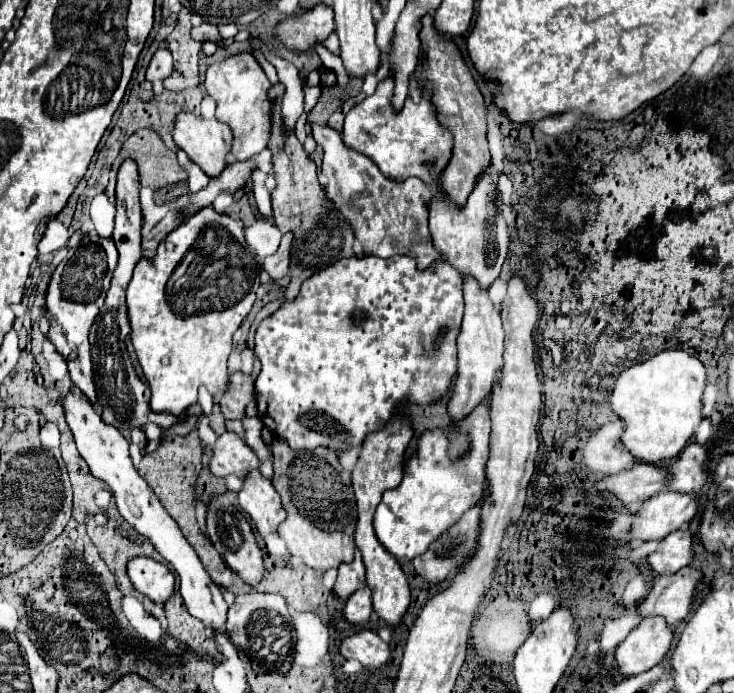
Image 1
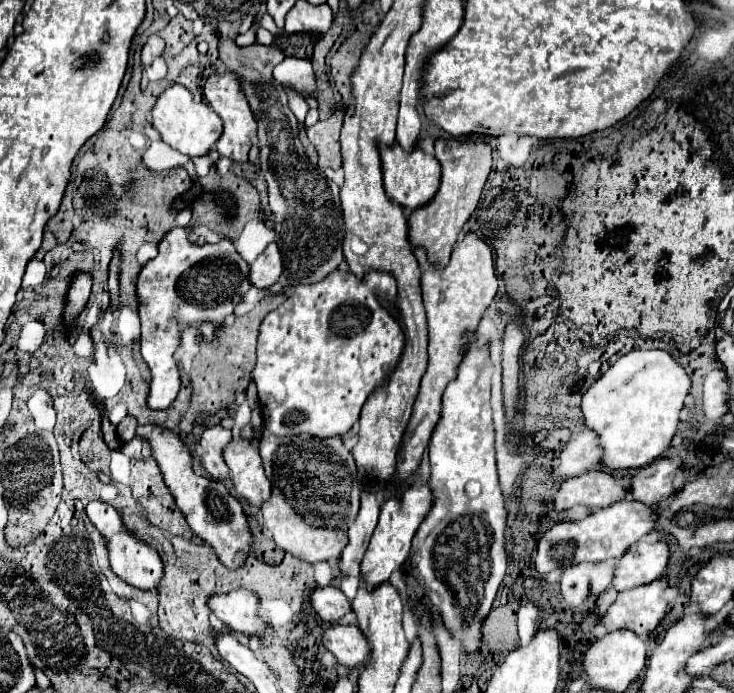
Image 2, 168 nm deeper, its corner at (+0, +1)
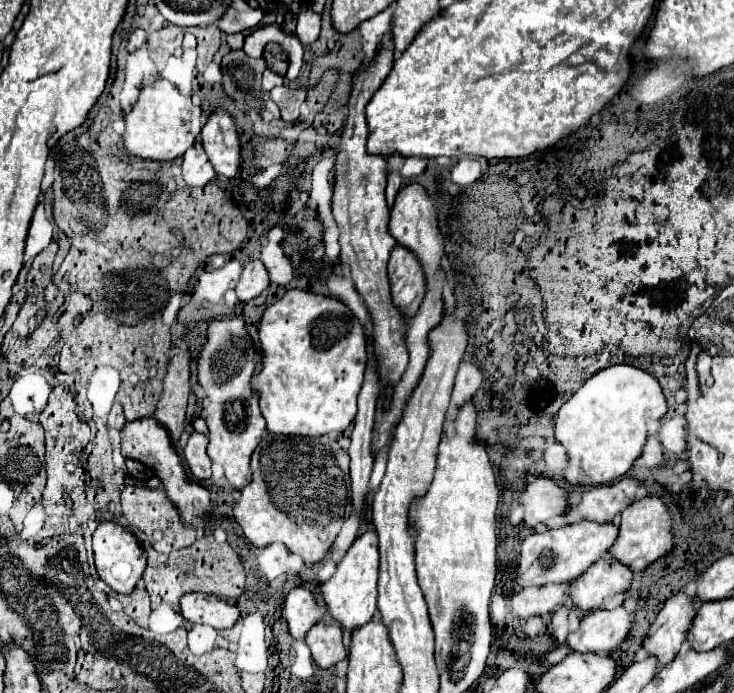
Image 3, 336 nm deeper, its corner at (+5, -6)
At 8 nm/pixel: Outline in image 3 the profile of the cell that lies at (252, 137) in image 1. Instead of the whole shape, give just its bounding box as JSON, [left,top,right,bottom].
[200,110,242,178]

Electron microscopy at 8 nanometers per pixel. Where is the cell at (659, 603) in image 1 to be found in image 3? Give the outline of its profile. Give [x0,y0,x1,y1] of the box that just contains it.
[566,606,634,654]

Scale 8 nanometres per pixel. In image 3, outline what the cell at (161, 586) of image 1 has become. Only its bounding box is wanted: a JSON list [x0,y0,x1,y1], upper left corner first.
[92,522,146,594]

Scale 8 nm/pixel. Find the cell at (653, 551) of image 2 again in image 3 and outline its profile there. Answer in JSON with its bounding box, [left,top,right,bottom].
[572,556,634,610]

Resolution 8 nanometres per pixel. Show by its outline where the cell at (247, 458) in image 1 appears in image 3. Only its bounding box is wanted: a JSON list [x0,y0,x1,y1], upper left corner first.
[184,432,212,480]

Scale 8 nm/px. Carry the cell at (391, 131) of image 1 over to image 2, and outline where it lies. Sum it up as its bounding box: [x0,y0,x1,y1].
[381,143,441,211]

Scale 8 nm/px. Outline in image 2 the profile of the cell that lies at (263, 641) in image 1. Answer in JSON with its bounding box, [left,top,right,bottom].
[207,589,263,633]

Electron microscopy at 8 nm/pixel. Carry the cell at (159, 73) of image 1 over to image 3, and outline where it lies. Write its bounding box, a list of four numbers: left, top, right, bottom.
[128,30,148,52]

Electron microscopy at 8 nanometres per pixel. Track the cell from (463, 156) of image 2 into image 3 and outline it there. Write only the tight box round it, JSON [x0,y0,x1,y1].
[388,244,426,320]

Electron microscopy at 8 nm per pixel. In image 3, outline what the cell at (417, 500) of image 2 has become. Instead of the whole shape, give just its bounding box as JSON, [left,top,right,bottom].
[320,530,380,630]

